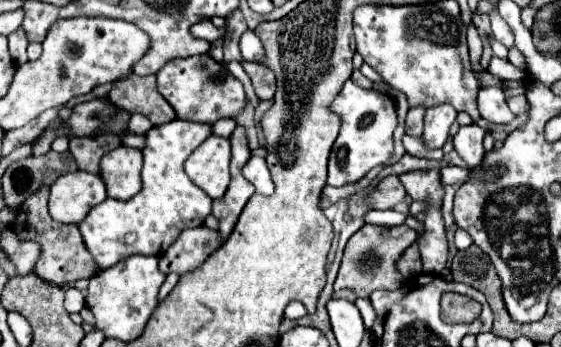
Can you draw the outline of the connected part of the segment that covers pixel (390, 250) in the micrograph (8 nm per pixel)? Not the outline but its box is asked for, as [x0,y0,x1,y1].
[334,224,416,298]

